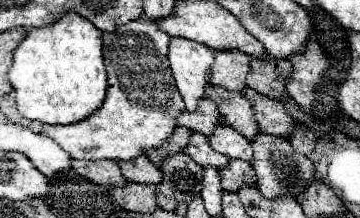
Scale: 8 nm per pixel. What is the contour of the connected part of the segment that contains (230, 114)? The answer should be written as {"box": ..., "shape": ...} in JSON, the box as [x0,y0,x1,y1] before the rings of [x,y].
{"box":[205,84,259,140],"shape":[[[207,84],[205,96],[217,104],[219,112],[223,114],[223,122],[239,130],[245,138],[251,140],[259,132],[251,104],[241,92],[231,92],[227,88]]]}

